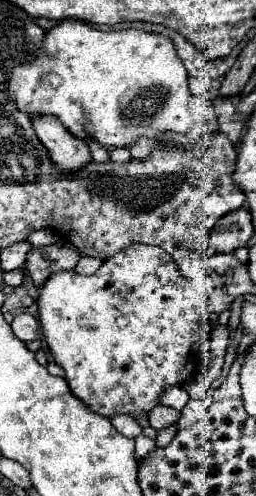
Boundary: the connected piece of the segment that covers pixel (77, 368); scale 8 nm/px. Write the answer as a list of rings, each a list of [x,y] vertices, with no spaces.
[[[132,244],[120,252],[116,252],[114,256],[106,258],[102,262],[102,266],[90,274],[90,276],[82,276],[76,274],[74,270],[62,270],[62,272],[54,272],[42,286],[40,286],[40,294],[36,298],[36,306],[38,306],[38,316],[40,316],[40,326],[42,326],[42,334],[48,342],[48,348],[54,356],[54,362],[60,364],[66,372],[66,382],[68,386],[74,390],[74,394],[78,398],[82,398],[84,402],[88,402],[88,406],[92,410],[96,410],[102,416],[112,416],[116,412],[124,412],[130,416],[140,416],[150,412],[154,406],[158,406],[160,402],[160,392],[166,386],[174,386],[174,384],[184,384],[190,376],[194,376],[196,372],[196,350],[194,344],[198,344],[200,340],[200,332],[202,326],[208,322],[208,294],[198,288],[192,280],[184,278],[178,272],[178,266],[172,262],[172,256],[166,254],[164,250],[156,248],[156,246],[146,246],[146,244]]]

